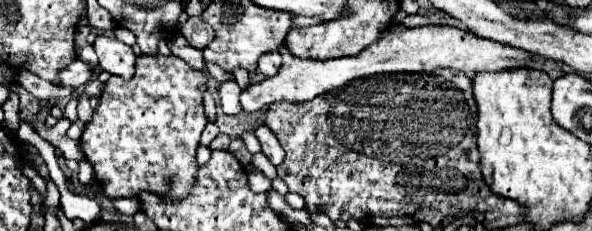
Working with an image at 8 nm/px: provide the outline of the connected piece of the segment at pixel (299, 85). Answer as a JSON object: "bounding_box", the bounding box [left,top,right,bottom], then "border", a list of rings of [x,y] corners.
{"bounding_box":[240,26,530,112],"border":[[[394,26],[388,28],[380,40],[372,46],[364,48],[356,56],[334,58],[334,60],[310,60],[310,58],[296,58],[286,48],[280,50],[284,56],[282,68],[276,76],[266,78],[258,84],[248,86],[240,94],[240,106],[244,112],[258,112],[260,108],[274,104],[274,102],[308,102],[320,94],[330,92],[332,88],[340,88],[346,82],[362,76],[374,74],[396,74],[396,72],[418,72],[418,74],[432,74],[436,68],[452,68],[460,70],[468,76],[478,72],[498,72],[508,68],[518,68],[520,64],[530,62],[530,54],[520,48],[512,48],[488,38],[478,38],[470,32],[452,28],[452,26],[422,26],[422,28],[404,28]]]}

